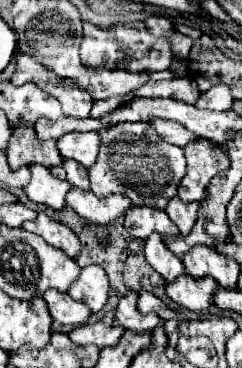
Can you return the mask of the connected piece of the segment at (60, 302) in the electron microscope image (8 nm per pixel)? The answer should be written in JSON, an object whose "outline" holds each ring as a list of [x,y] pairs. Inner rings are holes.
{"outline":[[[50,289],[44,293],[44,301],[48,303],[52,319],[62,325],[84,325],[92,315],[92,311],[84,303],[74,301],[68,293]]]}

